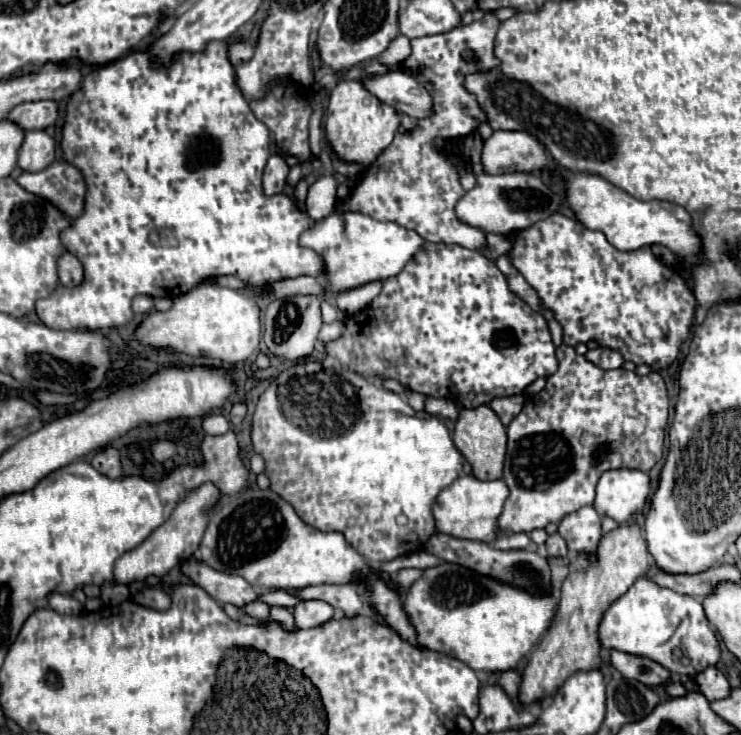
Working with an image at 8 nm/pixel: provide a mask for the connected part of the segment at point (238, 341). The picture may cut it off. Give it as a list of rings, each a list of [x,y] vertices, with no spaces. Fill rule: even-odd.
[[[203,282],[191,292],[175,298],[169,310],[161,314],[157,310],[145,314],[133,336],[139,344],[153,350],[171,348],[195,358],[217,358],[229,364],[239,364],[249,360],[259,348],[259,308],[247,292]]]

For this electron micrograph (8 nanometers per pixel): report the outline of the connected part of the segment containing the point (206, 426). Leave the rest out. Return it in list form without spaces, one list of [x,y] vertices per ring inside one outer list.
[[[207,414],[201,422],[201,428],[205,434],[217,436],[217,434],[225,434],[229,430],[229,422],[223,414]]]

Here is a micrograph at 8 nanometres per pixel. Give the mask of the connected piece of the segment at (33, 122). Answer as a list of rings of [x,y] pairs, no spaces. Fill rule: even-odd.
[[[39,100],[39,102],[23,102],[15,106],[5,120],[17,124],[21,130],[43,130],[49,124],[53,124],[57,118],[57,104],[51,100]]]

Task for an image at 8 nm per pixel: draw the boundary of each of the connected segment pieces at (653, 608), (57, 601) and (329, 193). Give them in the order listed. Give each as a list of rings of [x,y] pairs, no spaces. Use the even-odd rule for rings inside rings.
[[[639,578],[621,598],[617,598],[599,624],[601,648],[651,658],[671,674],[701,674],[719,660],[719,640],[709,628],[705,610],[697,598],[677,594],[657,586],[649,578]]]
[[[57,592],[51,594],[49,606],[51,606],[53,610],[57,610],[59,614],[81,614],[81,612],[83,612],[83,604],[81,604],[81,602],[77,602],[73,596],[57,594]]]
[[[319,176],[311,186],[305,200],[307,216],[313,220],[323,220],[335,210],[337,204],[337,180],[335,176]]]

